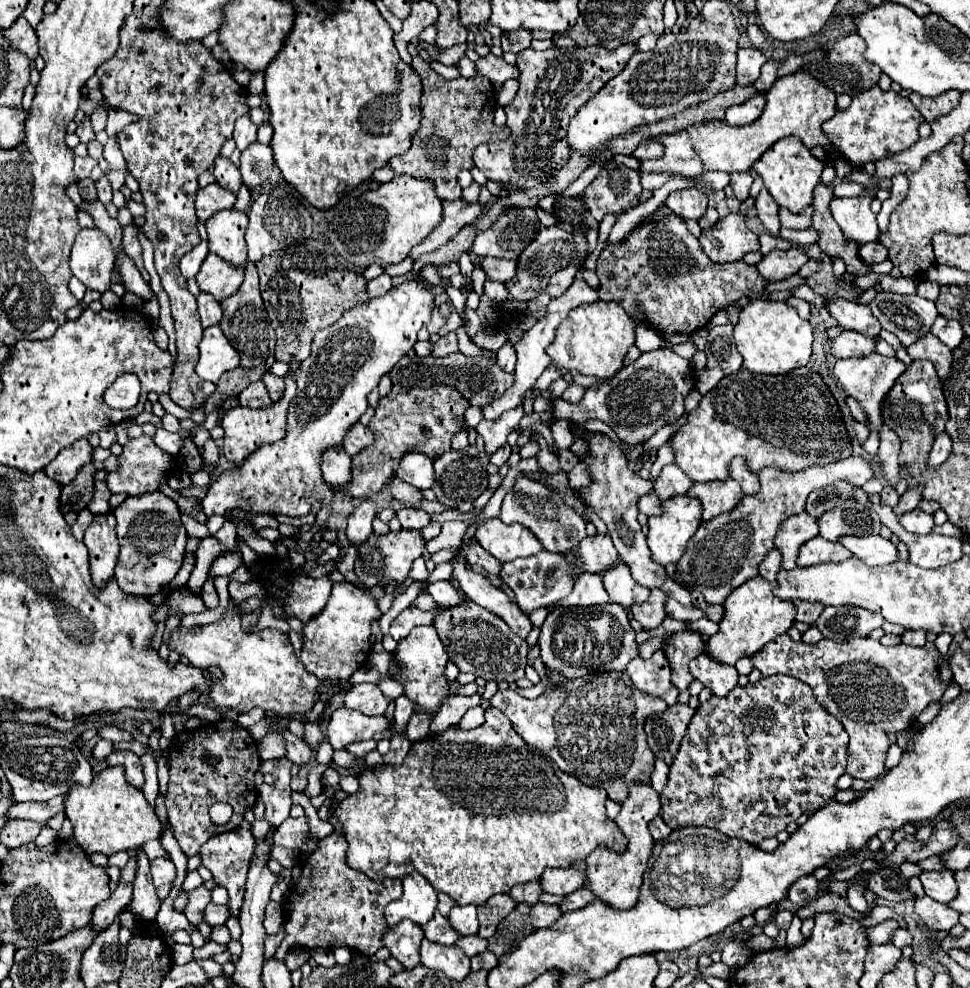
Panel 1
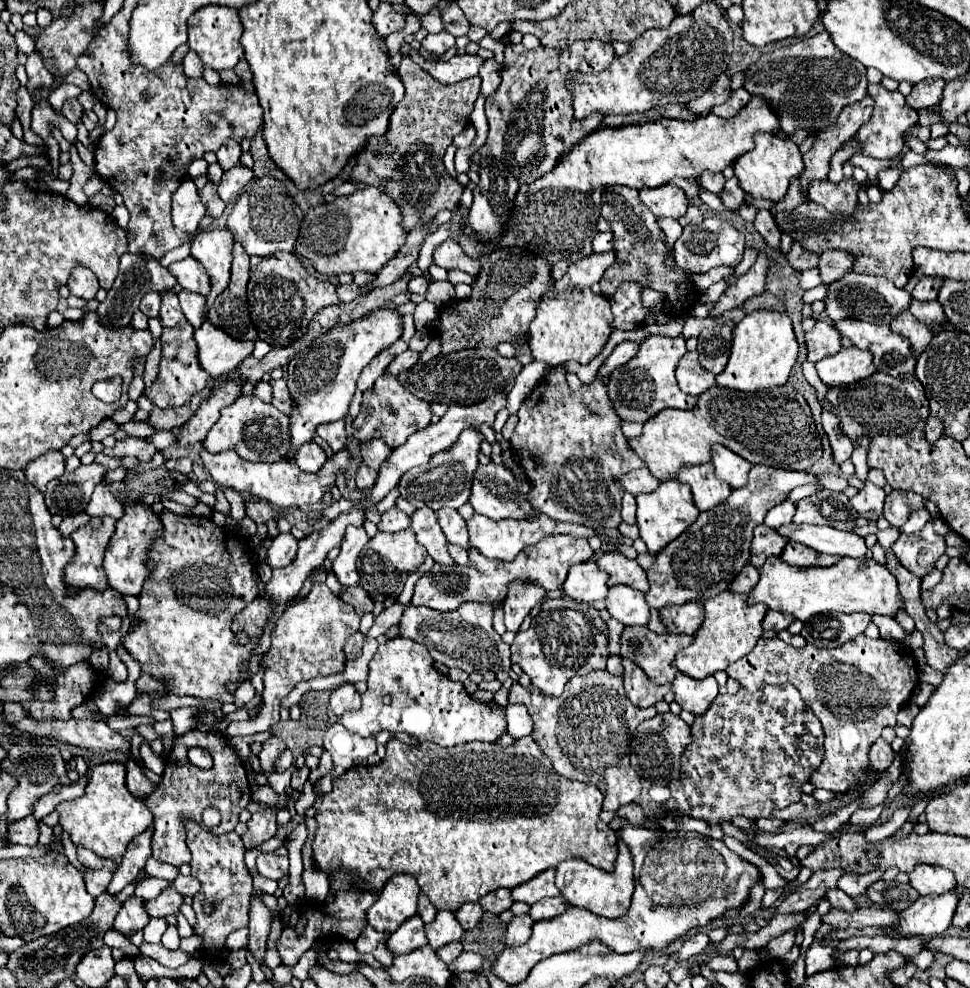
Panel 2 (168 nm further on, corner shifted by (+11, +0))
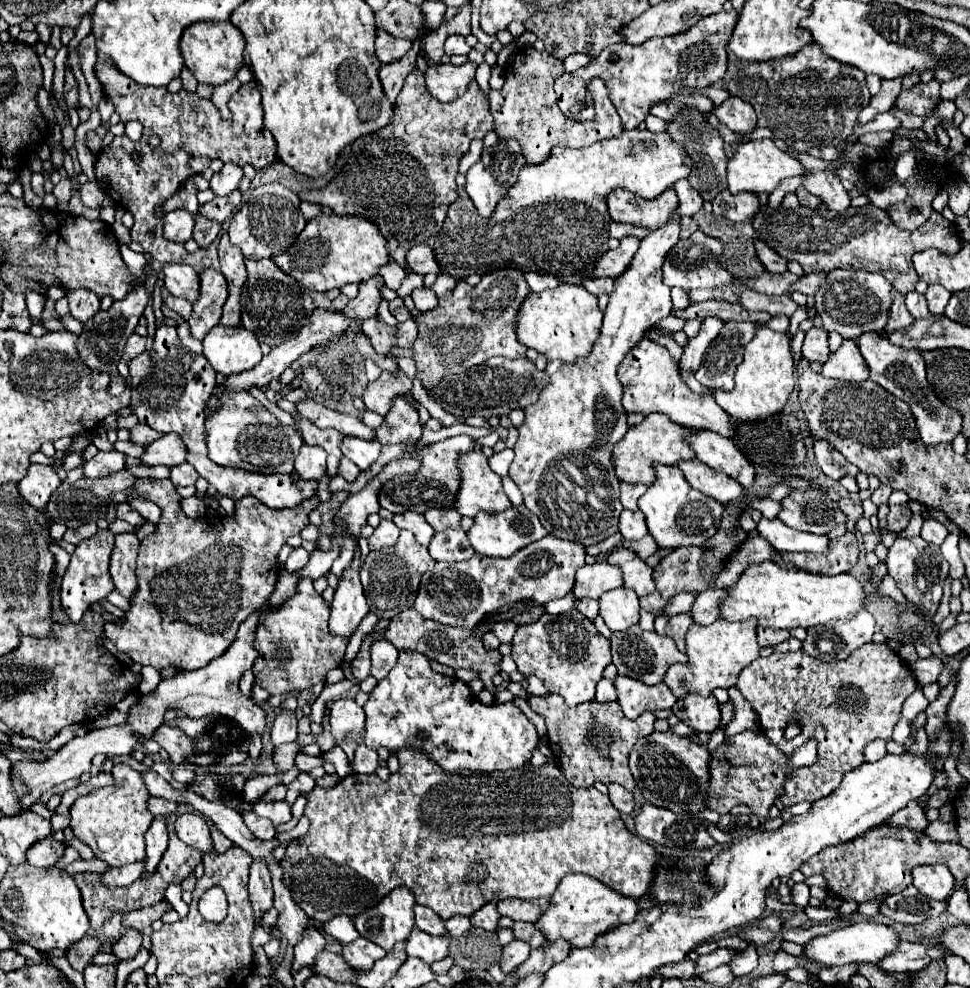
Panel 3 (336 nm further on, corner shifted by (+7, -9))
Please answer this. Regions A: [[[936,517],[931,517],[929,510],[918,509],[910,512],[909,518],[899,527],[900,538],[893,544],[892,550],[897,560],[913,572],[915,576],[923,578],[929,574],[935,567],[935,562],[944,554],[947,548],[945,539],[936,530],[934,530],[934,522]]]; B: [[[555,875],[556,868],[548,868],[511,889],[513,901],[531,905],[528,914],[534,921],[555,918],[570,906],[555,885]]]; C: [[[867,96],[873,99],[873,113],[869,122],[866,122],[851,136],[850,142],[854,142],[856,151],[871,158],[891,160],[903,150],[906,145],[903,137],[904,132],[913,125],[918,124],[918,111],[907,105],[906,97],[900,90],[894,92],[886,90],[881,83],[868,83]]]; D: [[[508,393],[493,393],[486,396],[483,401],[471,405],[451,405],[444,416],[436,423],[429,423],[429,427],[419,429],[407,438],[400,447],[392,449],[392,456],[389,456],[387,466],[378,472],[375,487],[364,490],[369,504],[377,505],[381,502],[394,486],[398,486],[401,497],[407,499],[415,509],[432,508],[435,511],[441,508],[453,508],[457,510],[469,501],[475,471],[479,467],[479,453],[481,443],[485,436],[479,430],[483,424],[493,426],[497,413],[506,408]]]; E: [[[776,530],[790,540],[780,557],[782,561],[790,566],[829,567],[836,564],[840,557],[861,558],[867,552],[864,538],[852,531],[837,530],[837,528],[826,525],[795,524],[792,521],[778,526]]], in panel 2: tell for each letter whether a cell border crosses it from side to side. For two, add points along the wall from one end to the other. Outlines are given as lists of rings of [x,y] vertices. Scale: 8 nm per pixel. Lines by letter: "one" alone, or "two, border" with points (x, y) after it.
A: two, border (931, 517), (917, 531), (900, 533)
B: two, border (559, 895), (545, 896), (531, 905)
C: one
D: two, border (478, 429), (467, 427), (450, 447), (435, 453), (426, 464), (411, 467), (397, 485)
E: two, border (790, 541), (798, 541), (813, 547), (817, 551), (835, 554), (839, 557)

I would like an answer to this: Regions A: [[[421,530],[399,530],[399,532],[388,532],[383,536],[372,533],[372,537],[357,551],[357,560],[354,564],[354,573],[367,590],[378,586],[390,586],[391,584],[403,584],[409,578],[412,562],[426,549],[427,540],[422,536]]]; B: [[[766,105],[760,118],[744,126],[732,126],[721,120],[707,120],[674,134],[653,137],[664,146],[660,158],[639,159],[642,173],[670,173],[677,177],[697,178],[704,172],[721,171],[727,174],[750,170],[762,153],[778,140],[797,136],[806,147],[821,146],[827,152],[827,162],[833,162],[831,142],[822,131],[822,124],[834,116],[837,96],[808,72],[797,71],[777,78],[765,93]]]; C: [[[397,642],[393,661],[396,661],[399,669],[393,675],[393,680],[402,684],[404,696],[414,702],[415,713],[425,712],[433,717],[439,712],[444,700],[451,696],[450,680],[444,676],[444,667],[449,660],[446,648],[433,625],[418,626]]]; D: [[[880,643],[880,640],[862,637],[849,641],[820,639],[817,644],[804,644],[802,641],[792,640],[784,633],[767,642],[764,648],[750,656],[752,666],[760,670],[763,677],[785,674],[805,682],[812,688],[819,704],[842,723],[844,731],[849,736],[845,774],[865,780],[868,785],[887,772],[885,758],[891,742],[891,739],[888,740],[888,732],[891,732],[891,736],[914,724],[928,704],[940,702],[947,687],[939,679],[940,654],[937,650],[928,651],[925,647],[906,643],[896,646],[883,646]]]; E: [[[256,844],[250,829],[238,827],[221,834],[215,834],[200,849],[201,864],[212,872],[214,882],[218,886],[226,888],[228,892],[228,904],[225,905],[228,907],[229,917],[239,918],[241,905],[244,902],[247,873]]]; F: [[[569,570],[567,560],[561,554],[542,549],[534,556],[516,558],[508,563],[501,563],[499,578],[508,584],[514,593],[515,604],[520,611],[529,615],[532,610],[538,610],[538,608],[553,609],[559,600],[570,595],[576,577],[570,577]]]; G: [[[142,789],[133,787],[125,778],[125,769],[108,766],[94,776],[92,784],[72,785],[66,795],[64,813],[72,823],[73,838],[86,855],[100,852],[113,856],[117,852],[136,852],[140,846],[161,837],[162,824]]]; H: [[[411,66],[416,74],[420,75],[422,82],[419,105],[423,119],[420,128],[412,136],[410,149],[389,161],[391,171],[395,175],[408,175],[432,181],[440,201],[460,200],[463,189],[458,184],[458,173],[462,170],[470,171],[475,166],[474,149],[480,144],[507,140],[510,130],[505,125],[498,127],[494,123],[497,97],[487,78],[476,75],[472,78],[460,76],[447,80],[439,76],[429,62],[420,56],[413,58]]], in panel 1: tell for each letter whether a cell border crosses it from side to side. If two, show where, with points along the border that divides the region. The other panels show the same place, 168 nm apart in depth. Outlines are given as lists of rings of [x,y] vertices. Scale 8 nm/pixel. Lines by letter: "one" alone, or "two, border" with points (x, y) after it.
A: one
B: one
C: one
D: one
E: one
F: one
G: one
H: one

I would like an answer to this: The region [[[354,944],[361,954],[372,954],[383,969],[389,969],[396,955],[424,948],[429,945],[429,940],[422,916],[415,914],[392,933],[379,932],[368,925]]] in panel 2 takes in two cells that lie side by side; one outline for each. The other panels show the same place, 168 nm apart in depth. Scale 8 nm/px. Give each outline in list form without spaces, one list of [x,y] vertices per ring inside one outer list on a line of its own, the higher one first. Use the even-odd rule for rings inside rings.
[[[419,914],[405,920],[395,932],[391,933],[389,940],[387,940],[387,948],[396,955],[413,952],[417,948],[424,948],[428,945],[429,940],[425,935],[425,923]]]
[[[368,925],[361,932],[360,938],[354,942],[356,950],[361,954],[372,954],[375,960],[383,966],[383,969],[389,969],[395,960],[396,954],[387,948],[387,940],[391,933],[379,932]]]

